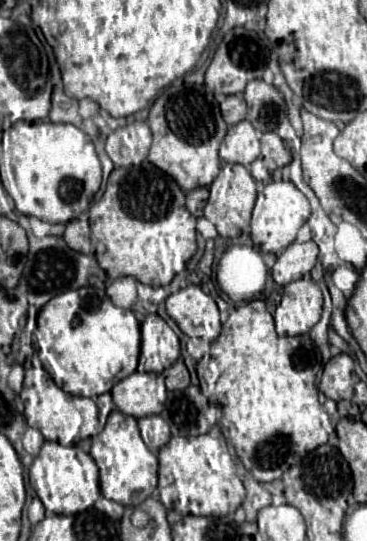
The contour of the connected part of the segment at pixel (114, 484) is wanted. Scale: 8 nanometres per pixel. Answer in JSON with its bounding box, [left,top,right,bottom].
[91,410,157,506]

